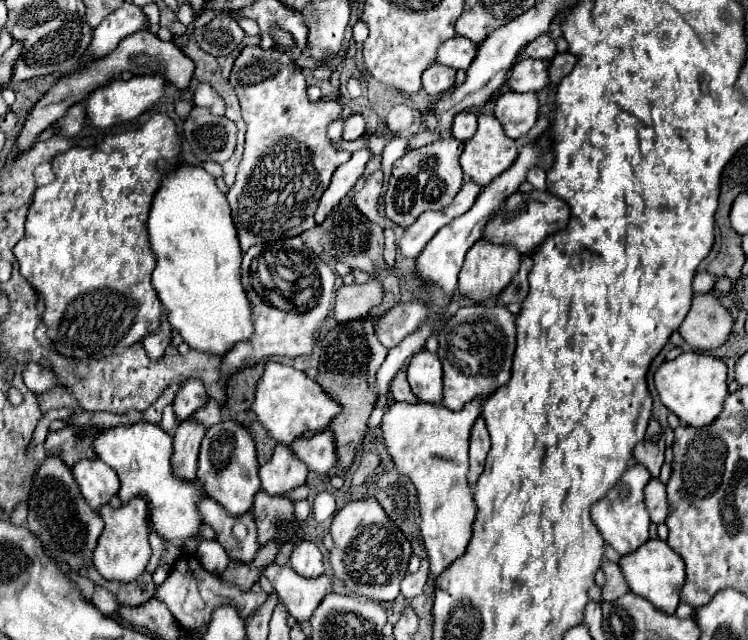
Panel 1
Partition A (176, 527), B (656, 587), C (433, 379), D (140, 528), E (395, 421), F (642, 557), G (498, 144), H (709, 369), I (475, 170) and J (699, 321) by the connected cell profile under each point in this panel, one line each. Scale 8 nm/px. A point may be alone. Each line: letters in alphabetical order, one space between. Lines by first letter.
A
B F
C
D
E
G I
H
J

